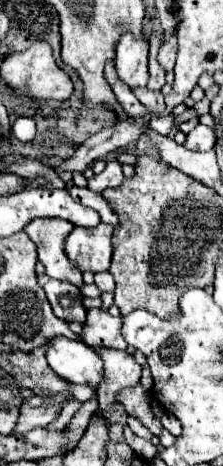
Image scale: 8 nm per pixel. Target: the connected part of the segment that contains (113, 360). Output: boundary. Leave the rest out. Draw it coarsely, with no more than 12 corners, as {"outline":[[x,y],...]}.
{"outline":[[95,350],[103,360],[99,410],[139,384],[141,366],[125,350]]}

